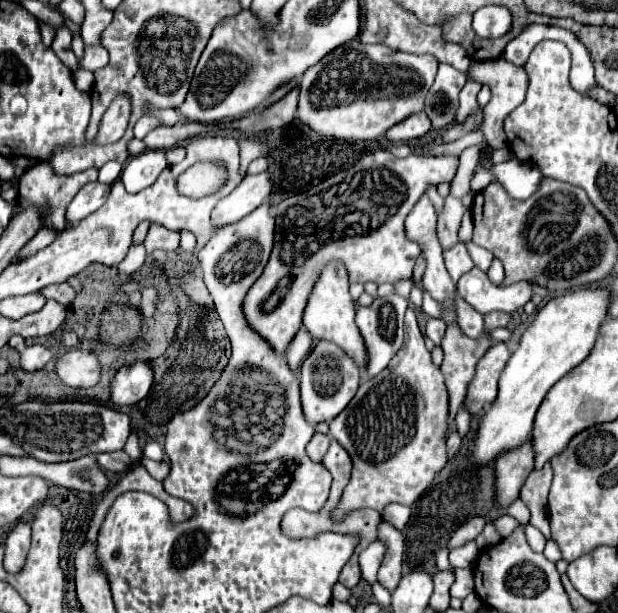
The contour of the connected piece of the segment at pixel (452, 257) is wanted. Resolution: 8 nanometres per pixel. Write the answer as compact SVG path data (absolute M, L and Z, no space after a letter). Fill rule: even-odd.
M455 244L455 248L445 250L443 258L445 258L445 266L447 266L447 272L451 274L453 282L457 282L463 274L467 274L475 266L463 244Z

